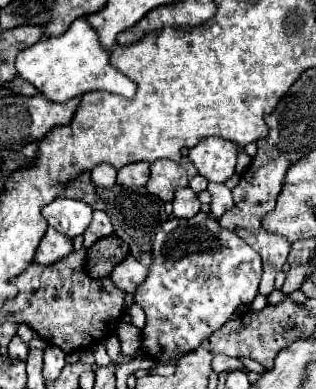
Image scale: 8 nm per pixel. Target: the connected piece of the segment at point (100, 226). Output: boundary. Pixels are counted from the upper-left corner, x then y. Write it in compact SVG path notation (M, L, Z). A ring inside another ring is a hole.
M94 211L94 219L92 219L90 227L82 235L84 237L84 247L88 249L94 241L98 241L102 237L108 237L108 235L112 235L112 223L110 223L108 215L104 211Z

